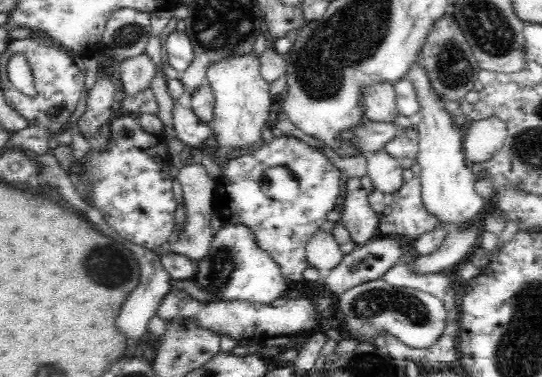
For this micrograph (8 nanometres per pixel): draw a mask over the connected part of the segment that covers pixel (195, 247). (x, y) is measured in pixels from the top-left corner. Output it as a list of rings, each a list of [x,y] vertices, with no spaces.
[[[191,163],[180,169],[177,176],[183,190],[186,223],[177,241],[171,245],[169,251],[183,254],[193,261],[201,261],[209,251],[213,236],[210,219],[214,207],[214,193],[216,187],[215,175],[207,163]]]

